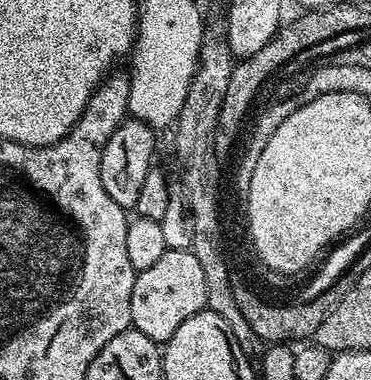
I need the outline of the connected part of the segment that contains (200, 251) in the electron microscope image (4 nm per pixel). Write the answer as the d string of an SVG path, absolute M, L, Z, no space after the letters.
M218 16L205 23L202 28L202 43L198 67L194 73L192 84L188 88L188 100L184 100L184 108L180 108L180 116L173 127L174 150L182 161L182 186L186 203L192 212L192 249L196 260L200 260L200 268L204 272L204 285L208 288L206 304L215 314L228 320L228 328L236 336L240 348L251 356L261 355L264 343L256 332L252 332L252 324L244 320L244 312L236 304L232 292L232 275L226 263L226 254L222 251L222 222L218 219L218 162L219 155L214 153L214 133L220 116L220 104L224 104L224 92L228 88L228 80L232 80L235 64L234 53L228 44L228 28L225 17Z

